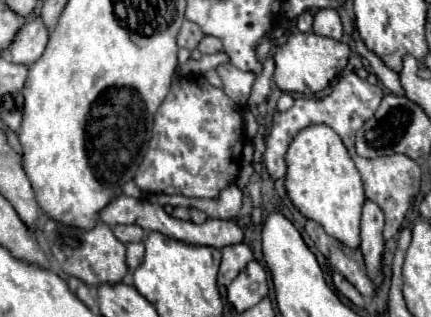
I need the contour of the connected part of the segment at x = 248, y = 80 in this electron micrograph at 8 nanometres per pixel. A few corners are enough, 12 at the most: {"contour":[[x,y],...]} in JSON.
{"contour":[[220,64],[222,90],[236,104],[248,102],[256,74]]}

